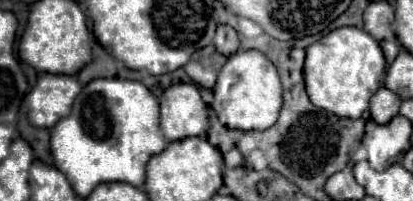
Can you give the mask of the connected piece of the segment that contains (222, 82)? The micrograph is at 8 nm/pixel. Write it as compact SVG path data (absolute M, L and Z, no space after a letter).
M239 50L231 54L219 72L213 88L215 100L221 106L225 126L237 130L267 130L271 128L281 110L281 80L277 68L259 50Z

